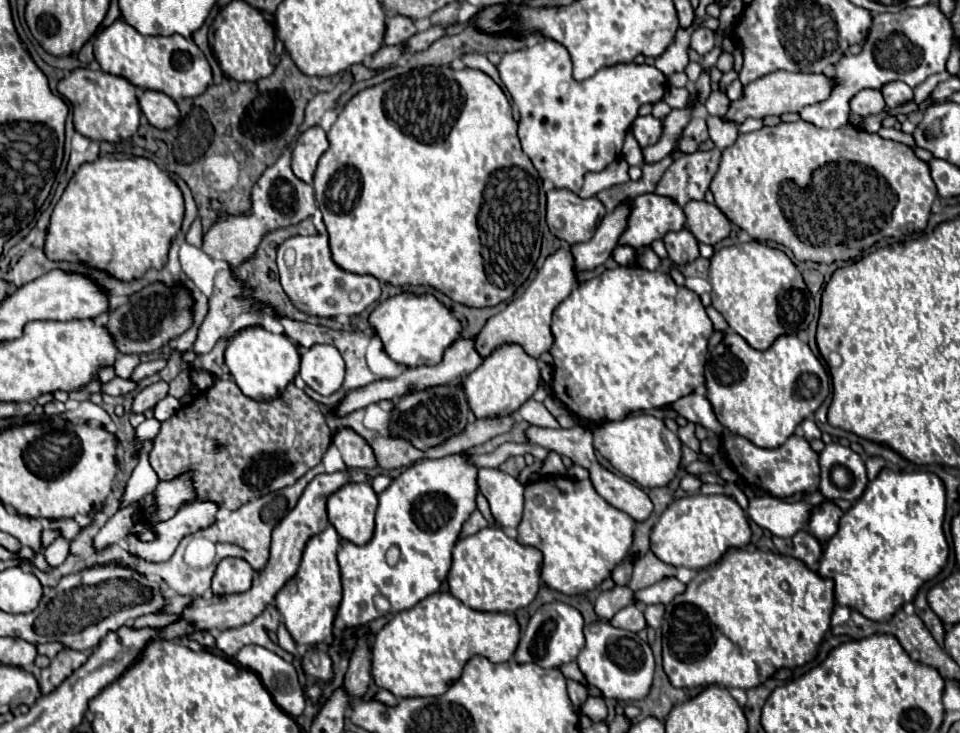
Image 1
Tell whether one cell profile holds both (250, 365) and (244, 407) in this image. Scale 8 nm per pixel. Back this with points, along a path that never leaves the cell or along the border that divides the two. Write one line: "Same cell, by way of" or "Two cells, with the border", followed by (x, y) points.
Two cells, with the border (227, 375), (232, 377), (237, 386), (239, 386), (239, 390), (245, 396), (258, 401), (278, 398), (287, 389), (287, 386), (293, 383)

